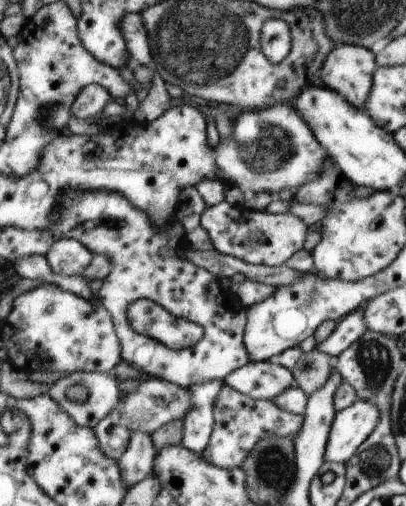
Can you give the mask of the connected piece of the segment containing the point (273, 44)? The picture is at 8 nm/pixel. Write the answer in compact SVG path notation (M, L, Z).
M268 20L262 29L260 45L270 62L280 64L291 51L292 31L287 21Z

